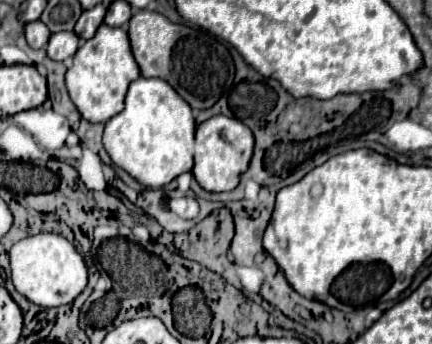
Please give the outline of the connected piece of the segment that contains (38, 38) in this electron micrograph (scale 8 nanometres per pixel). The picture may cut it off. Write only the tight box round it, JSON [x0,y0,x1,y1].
[25,21,51,49]

